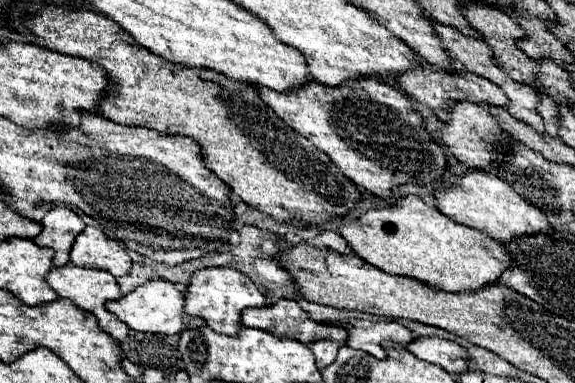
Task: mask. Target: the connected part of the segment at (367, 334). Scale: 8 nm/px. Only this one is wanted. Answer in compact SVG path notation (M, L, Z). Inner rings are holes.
M350 318L350 320L346 320L344 328L350 334L350 342L346 342L350 348L364 350L380 360L386 358L386 350L382 348L384 340L392 340L392 342L398 342L402 346L408 346L414 340L412 330L402 326L396 320L370 322L370 320Z

